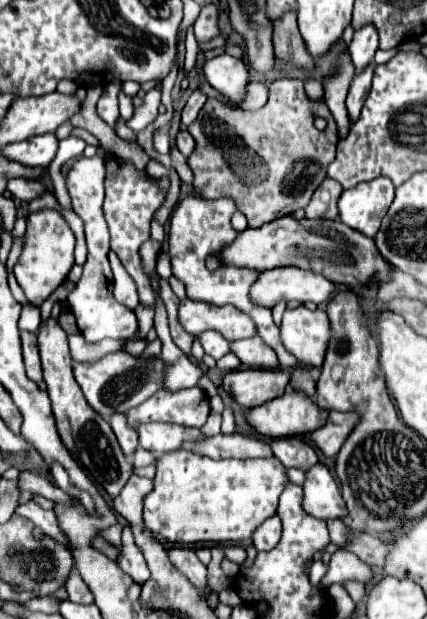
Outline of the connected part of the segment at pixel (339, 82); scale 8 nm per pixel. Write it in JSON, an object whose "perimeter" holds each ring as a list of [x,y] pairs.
{"perimeter":[[[345,51],[345,53],[339,57],[337,75],[323,81],[323,87],[325,87],[325,103],[327,103],[329,111],[333,113],[335,121],[337,121],[339,137],[341,137],[341,139],[347,135],[347,131],[349,131],[349,127],[351,127],[351,121],[349,121],[349,117],[347,117],[347,109],[345,109],[345,97],[347,97],[347,91],[349,91],[349,85],[351,85],[353,75],[355,75],[355,69],[353,69],[351,57],[349,57],[349,53]]]}

